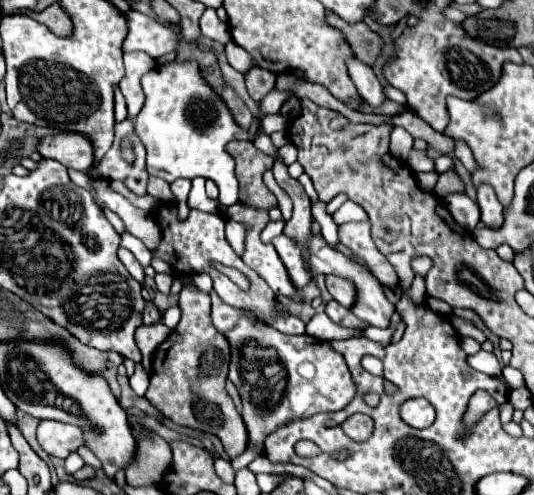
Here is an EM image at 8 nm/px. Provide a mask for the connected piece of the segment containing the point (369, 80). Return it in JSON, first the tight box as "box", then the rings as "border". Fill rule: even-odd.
{"box":[347,58,387,108],"border":[[[351,58],[347,62],[347,68],[349,68],[349,74],[351,74],[351,78],[353,78],[359,94],[365,98],[365,102],[371,108],[379,108],[387,100],[387,96],[383,92],[381,82],[373,74],[373,70],[369,66],[365,66],[363,62],[357,62],[357,58]]]}

